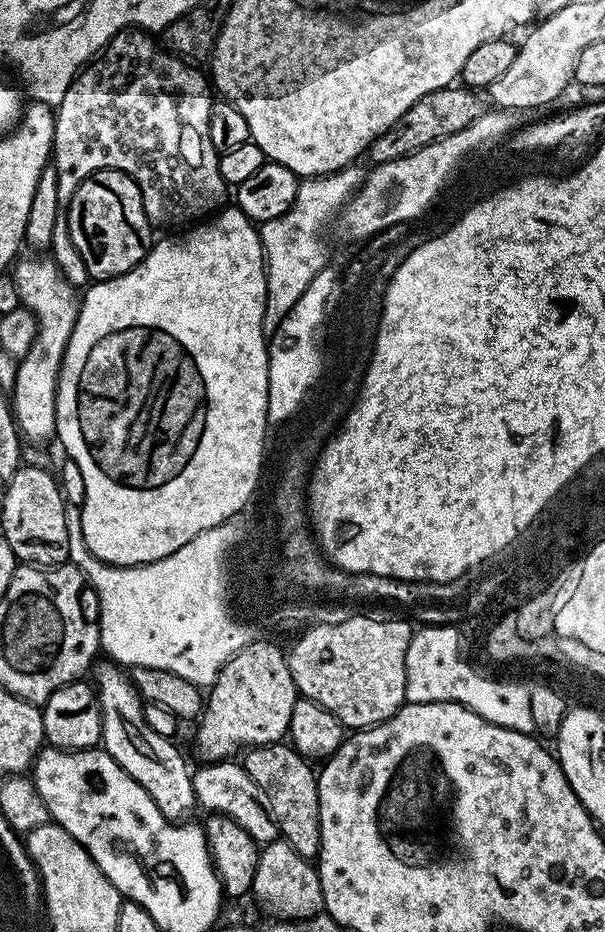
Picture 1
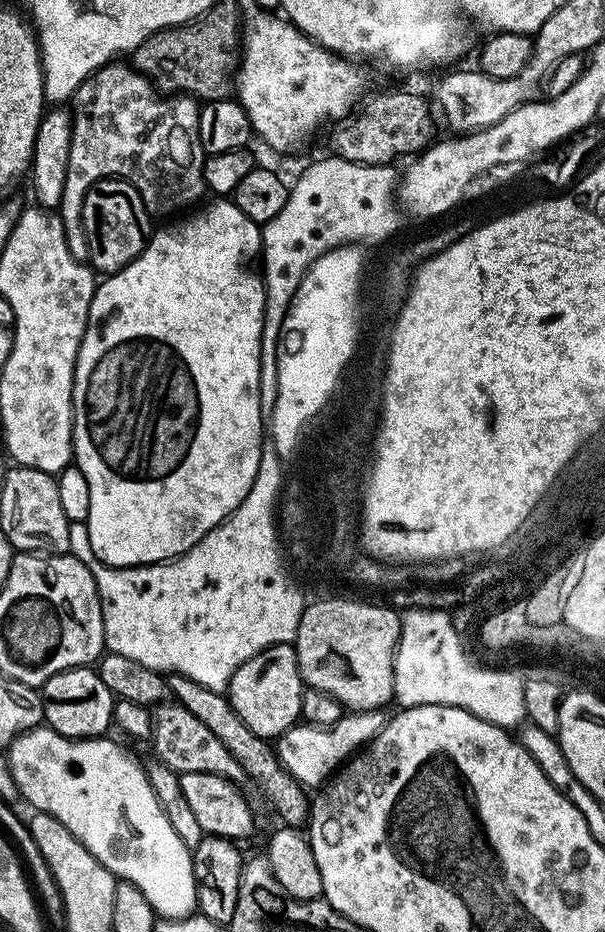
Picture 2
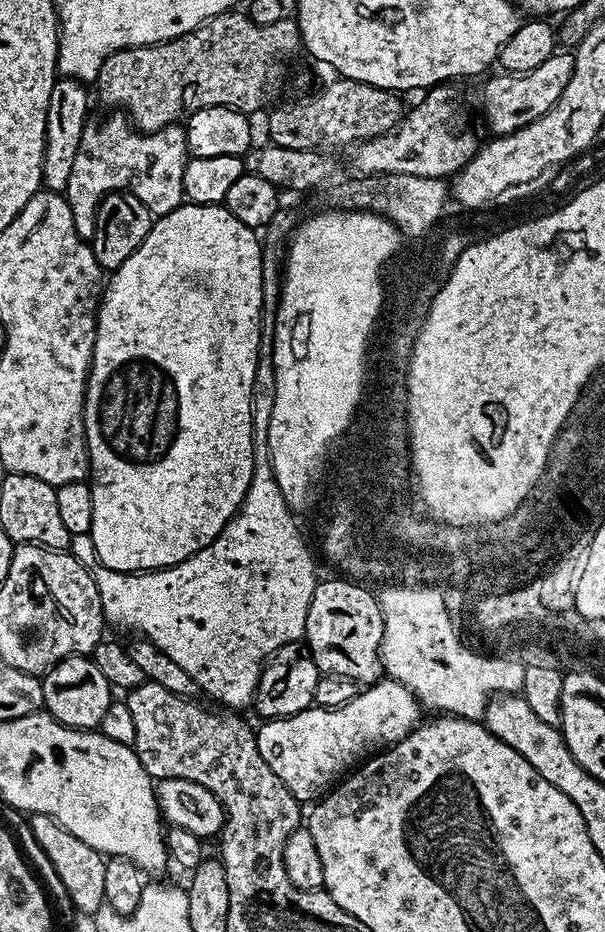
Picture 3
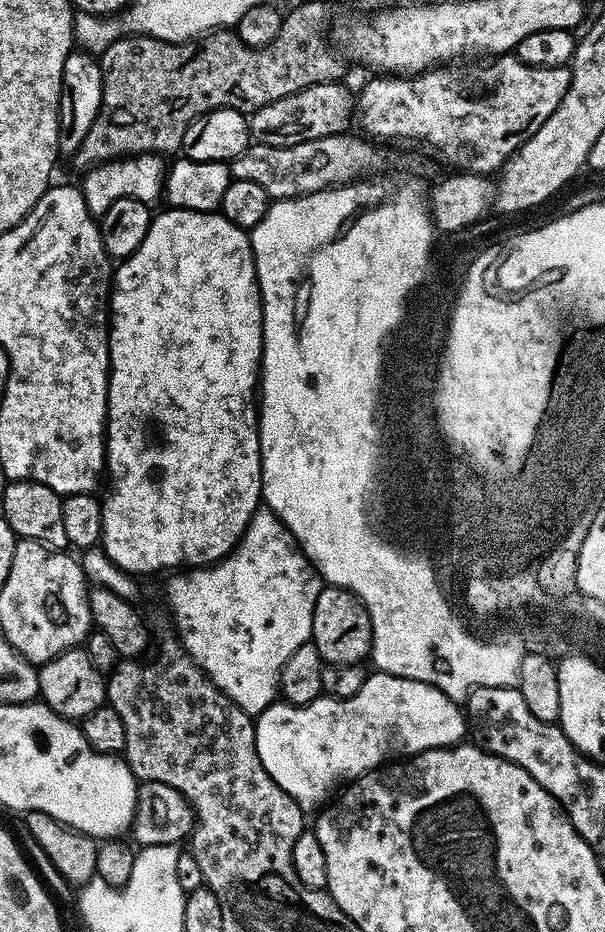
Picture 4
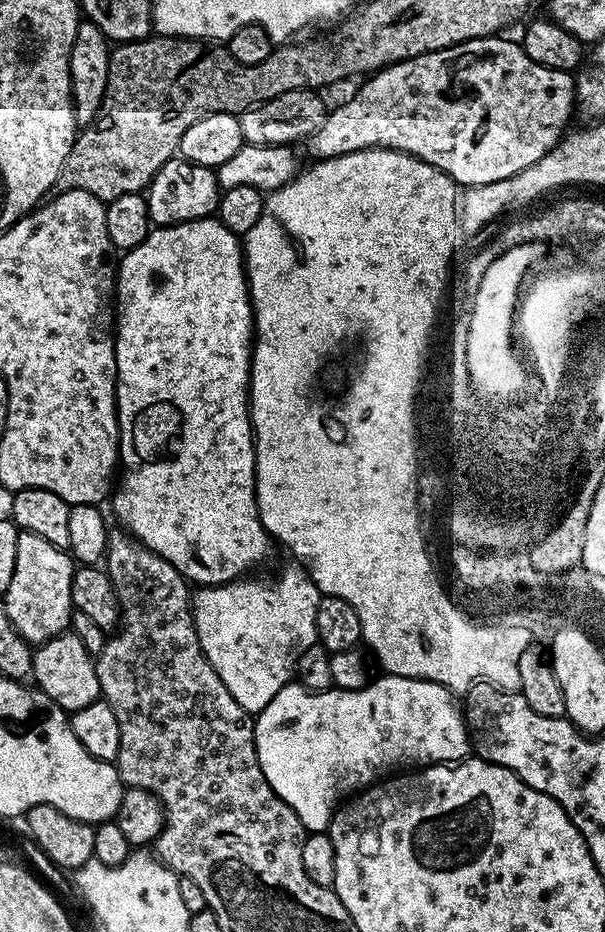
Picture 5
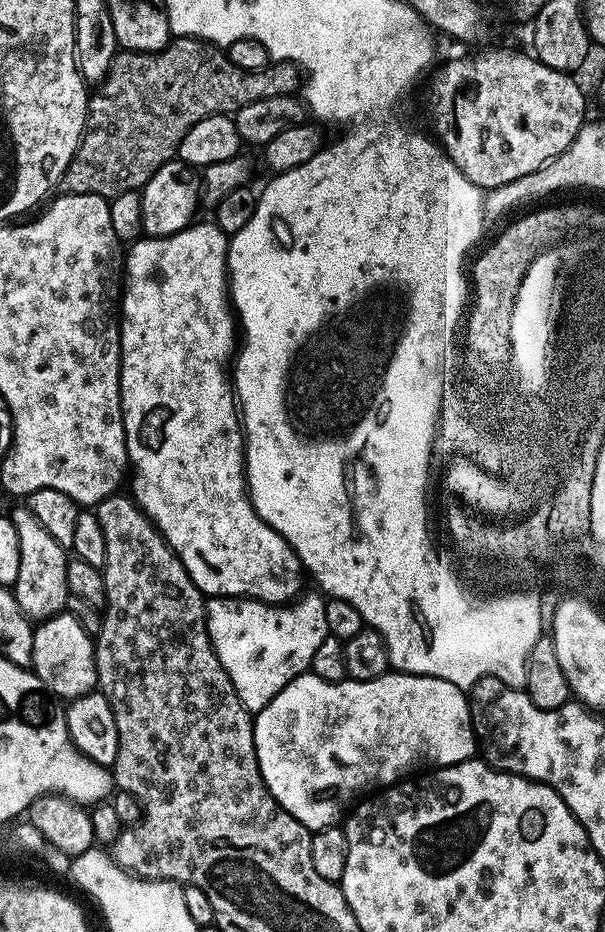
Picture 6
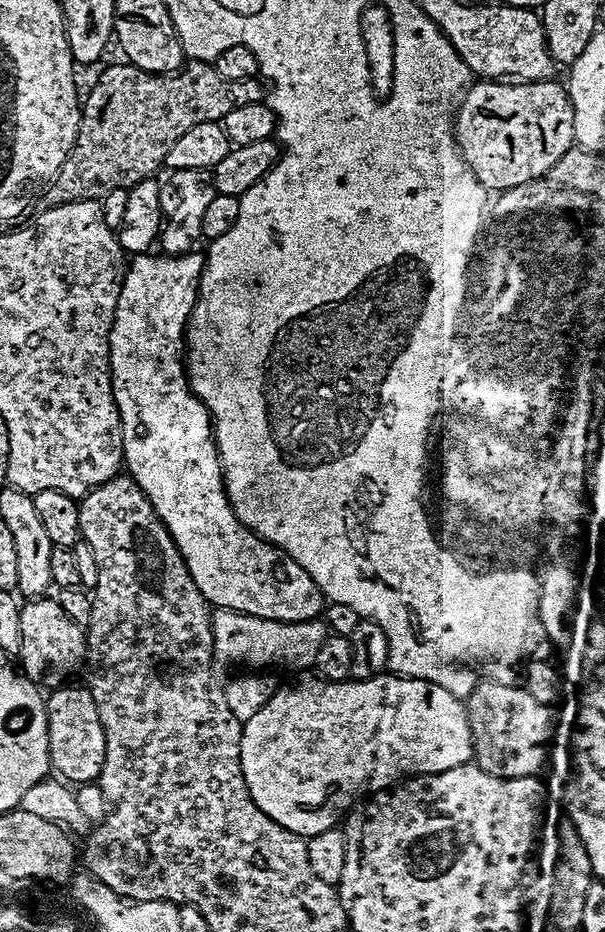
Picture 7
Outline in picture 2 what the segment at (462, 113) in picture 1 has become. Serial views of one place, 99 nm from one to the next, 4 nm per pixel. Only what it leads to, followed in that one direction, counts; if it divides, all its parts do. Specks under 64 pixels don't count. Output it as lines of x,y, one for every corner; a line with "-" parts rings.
394,90
372,95
369,93
354,115
344,116
329,127
329,151
362,165
389,165
400,156
418,154
429,147
434,138
431,111
431,103
412,92

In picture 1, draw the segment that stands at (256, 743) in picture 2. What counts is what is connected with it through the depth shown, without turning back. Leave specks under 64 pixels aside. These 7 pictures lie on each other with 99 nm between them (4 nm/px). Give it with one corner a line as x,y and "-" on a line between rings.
288,742
257,744
243,753
244,769
258,782
270,814
280,827
280,835
302,858
312,860
320,855
320,803
318,802
317,769

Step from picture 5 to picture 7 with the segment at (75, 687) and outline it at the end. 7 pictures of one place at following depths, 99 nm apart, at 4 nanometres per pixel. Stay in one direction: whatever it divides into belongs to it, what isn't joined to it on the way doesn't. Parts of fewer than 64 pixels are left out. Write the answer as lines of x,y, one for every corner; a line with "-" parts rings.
32,598
20,610
20,650
18,659
23,675
33,684
60,686
72,671
81,667
86,655
86,636
52,598

